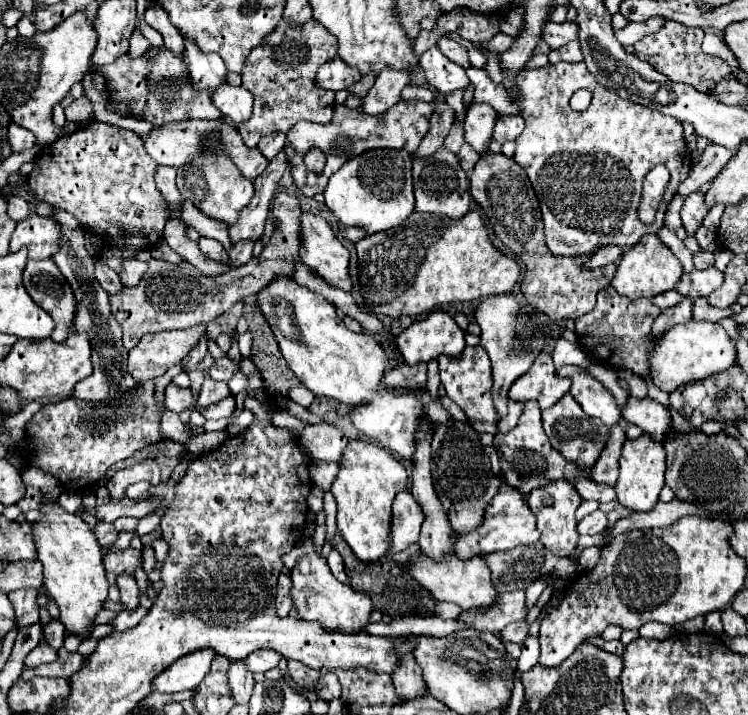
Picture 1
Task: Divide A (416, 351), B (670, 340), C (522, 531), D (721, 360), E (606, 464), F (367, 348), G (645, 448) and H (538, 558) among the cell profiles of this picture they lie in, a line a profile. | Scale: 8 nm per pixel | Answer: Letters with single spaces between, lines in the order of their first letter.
A
B D
C
E
F
G
H

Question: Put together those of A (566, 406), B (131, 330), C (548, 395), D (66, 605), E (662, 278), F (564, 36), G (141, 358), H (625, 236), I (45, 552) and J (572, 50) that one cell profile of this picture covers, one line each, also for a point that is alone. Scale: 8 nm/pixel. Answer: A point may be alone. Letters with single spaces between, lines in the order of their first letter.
A
B
C
D I
E
F
G
H
J

